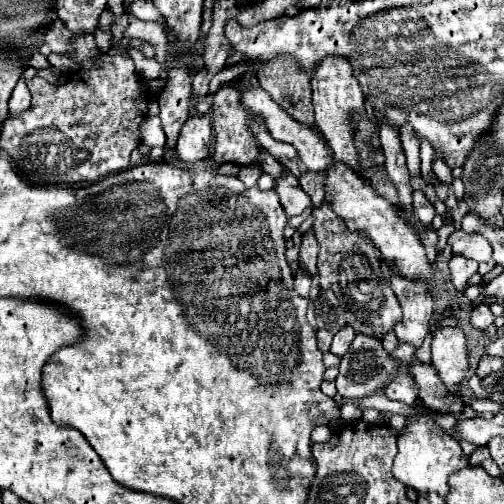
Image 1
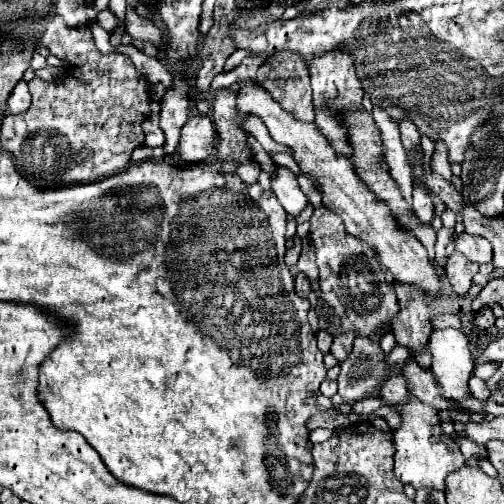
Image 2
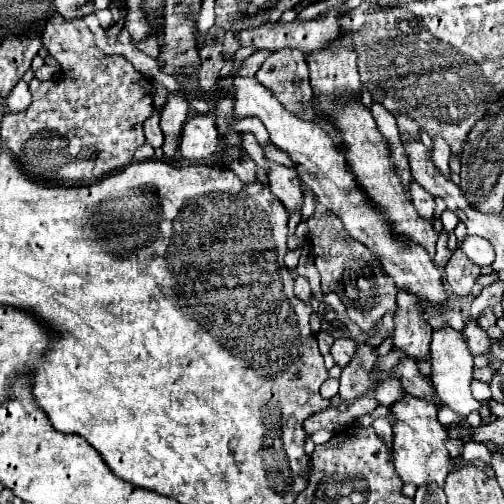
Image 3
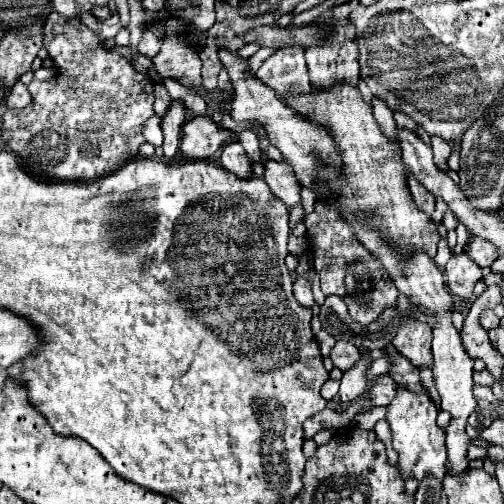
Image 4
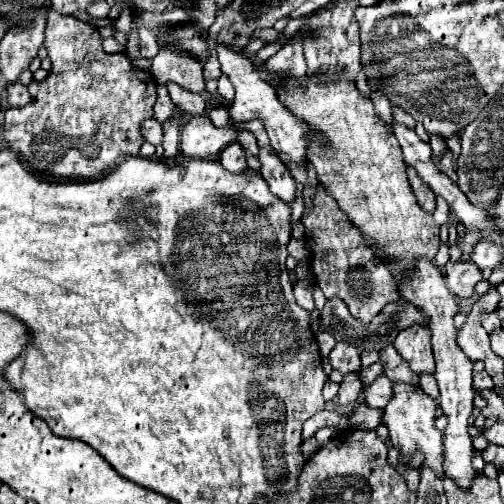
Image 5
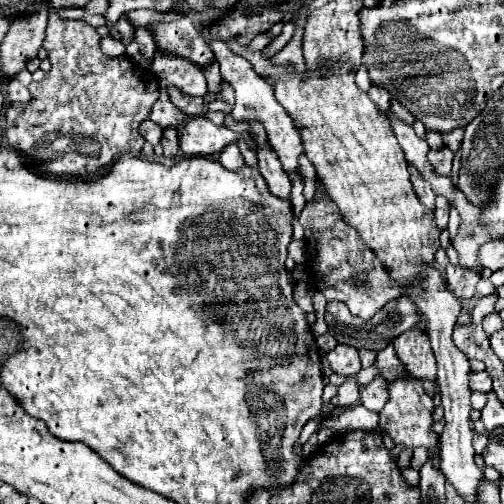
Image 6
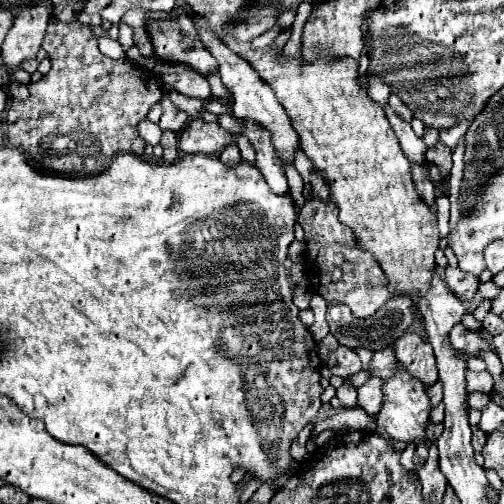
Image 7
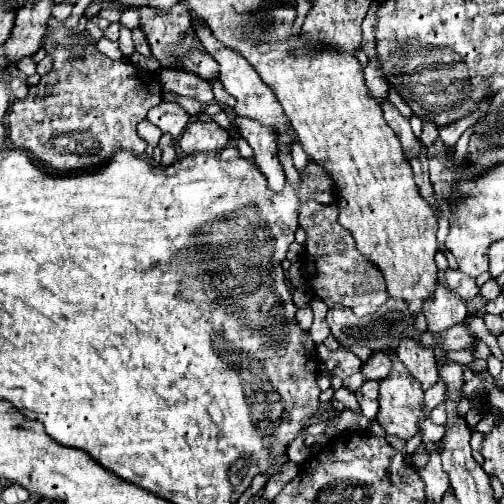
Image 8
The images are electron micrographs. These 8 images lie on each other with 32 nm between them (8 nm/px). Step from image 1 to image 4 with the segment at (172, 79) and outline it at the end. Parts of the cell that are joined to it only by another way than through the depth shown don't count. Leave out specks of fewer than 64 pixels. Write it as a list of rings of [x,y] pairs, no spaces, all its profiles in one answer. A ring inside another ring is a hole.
[[[172,102],[168,114],[162,118],[162,130],[164,130],[164,156],[172,158],[178,152],[178,144],[180,144],[180,128],[184,124],[186,118],[186,110],[180,102]]]

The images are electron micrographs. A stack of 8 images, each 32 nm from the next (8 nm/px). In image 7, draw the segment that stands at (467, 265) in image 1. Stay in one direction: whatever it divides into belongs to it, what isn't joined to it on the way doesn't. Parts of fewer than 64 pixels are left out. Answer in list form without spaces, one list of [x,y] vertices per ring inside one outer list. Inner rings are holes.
[[[446,268],[446,284],[460,300],[472,300],[478,290],[478,278],[460,268]]]

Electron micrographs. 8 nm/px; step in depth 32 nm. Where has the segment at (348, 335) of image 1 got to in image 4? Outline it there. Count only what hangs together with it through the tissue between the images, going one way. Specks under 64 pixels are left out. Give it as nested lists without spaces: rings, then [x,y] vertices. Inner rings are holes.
[[[336,342],[336,346],[330,352],[330,360],[336,368],[340,368],[342,372],[346,372],[348,368],[352,368],[352,364],[356,364],[356,360],[360,358],[360,352],[354,344],[348,342]]]

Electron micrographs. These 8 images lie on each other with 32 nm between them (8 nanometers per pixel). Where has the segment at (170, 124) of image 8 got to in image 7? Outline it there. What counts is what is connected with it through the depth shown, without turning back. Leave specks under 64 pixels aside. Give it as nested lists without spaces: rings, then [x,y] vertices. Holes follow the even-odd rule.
[[[162,96],[162,100],[154,104],[154,108],[148,112],[148,120],[158,124],[162,130],[170,130],[178,136],[184,130],[184,124],[188,122],[188,114],[174,106],[168,96]]]

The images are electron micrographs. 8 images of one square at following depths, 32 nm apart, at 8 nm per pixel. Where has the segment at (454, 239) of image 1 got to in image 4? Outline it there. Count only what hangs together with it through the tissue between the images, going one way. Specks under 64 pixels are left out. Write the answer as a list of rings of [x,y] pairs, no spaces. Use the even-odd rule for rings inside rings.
[[[474,238],[468,244],[468,256],[480,266],[480,268],[490,268],[498,256],[496,246],[484,238]]]

